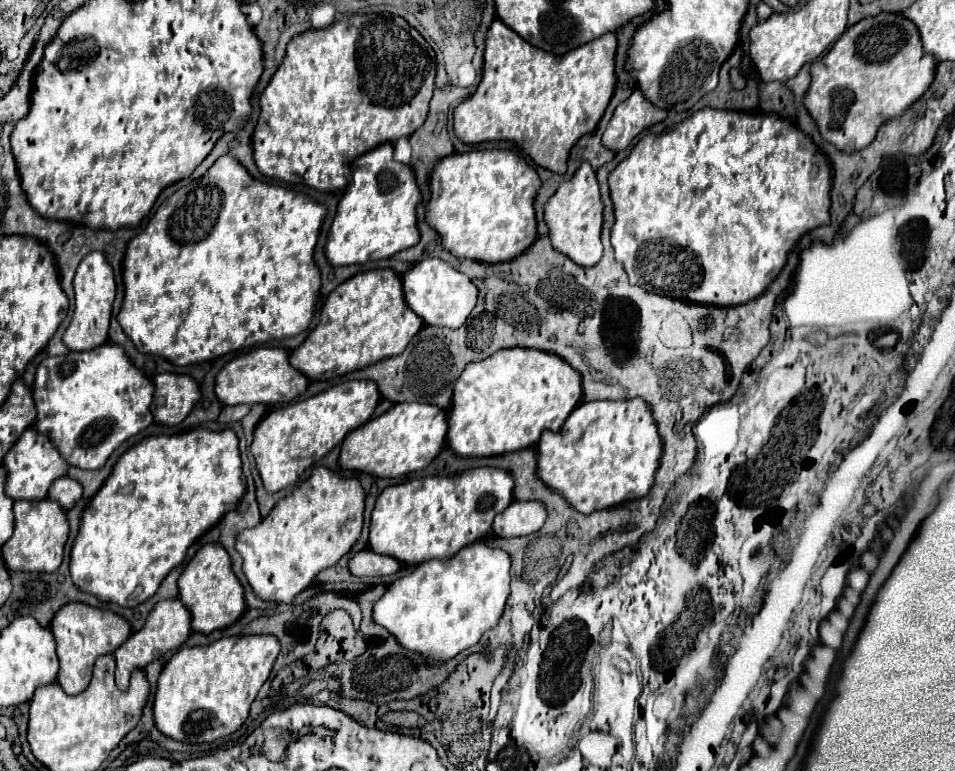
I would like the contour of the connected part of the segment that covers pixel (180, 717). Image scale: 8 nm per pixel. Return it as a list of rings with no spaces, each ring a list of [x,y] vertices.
[[[231,636],[207,646],[181,648],[163,668],[155,692],[155,726],[181,742],[215,742],[241,728],[249,706],[271,676],[281,652],[275,636]]]

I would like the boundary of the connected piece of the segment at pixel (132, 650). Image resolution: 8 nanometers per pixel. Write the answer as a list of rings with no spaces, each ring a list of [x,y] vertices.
[[[179,598],[157,602],[149,614],[145,626],[139,632],[133,632],[131,638],[115,650],[115,660],[117,660],[115,684],[117,684],[117,688],[123,690],[123,686],[129,684],[129,674],[135,668],[145,668],[149,662],[155,662],[165,652],[181,648],[189,636],[191,636],[191,614],[185,608],[185,604]]]

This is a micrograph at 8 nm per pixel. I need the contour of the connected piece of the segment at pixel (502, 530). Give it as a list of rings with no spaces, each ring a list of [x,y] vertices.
[[[513,500],[507,510],[495,516],[493,532],[501,538],[527,536],[541,530],[545,520],[547,520],[547,506],[543,502]]]

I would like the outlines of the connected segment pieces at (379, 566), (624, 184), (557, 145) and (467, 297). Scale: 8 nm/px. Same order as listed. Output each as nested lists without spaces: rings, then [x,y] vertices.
[[[361,550],[349,560],[349,570],[355,576],[387,576],[397,574],[401,568],[399,560],[393,556],[383,556],[373,550]]]
[[[701,108],[693,116],[685,118],[683,122],[675,124],[669,132],[659,136],[645,134],[631,154],[609,174],[609,188],[611,200],[615,204],[615,224],[611,230],[611,244],[615,248],[617,262],[623,264],[629,282],[641,286],[647,292],[695,302],[695,304],[713,304],[713,306],[739,306],[757,296],[761,296],[767,286],[781,274],[787,254],[795,246],[795,242],[805,234],[819,226],[829,224],[829,210],[831,210],[831,164],[825,154],[815,146],[815,142],[801,132],[793,122],[765,112],[737,112],[737,110],[719,110],[719,108]]]
[[[495,20],[487,32],[483,78],[467,100],[455,108],[455,134],[461,142],[477,144],[485,140],[507,140],[517,144],[537,166],[563,174],[567,166],[567,154],[571,146],[585,134],[593,132],[601,120],[617,86],[615,74],[617,36],[613,32],[567,52],[563,58],[551,58],[551,54],[531,46],[517,32],[513,32],[501,20]]]
[[[427,258],[417,262],[411,270],[407,270],[401,276],[401,280],[403,280],[405,302],[417,316],[421,316],[425,324],[431,326],[459,328],[475,308],[479,298],[477,286],[465,274],[461,274],[459,270],[455,270],[445,260],[439,258]]]

